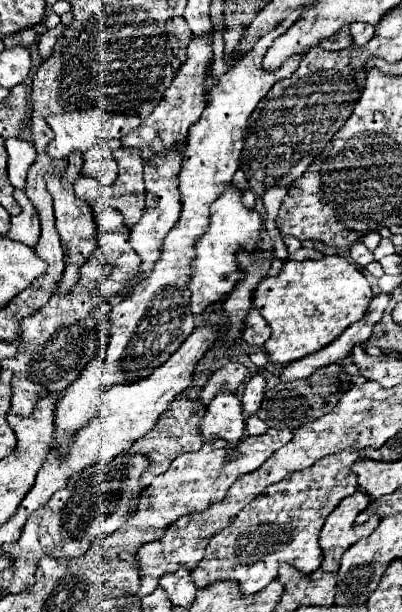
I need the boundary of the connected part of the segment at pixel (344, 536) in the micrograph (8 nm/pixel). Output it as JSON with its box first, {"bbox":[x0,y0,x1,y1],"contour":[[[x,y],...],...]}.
{"bbox":[320,490,380,572],"contour":[[[356,490],[352,496],[340,500],[334,512],[328,516],[322,532],[320,532],[320,548],[324,552],[322,570],[332,572],[340,568],[340,558],[348,550],[348,546],[356,544],[360,538],[368,536],[380,522],[380,516],[372,516],[364,524],[354,524],[354,518],[370,504],[364,492]]]}

